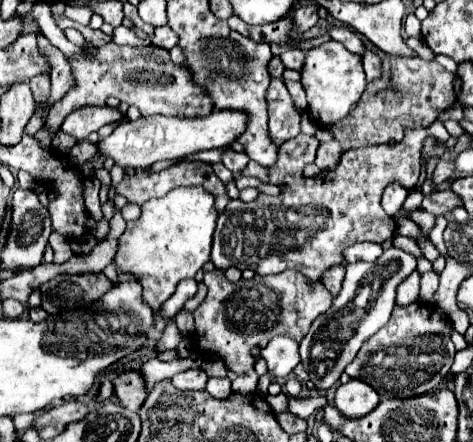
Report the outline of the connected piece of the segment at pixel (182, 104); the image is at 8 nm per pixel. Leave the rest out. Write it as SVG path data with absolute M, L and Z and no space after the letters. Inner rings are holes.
M114 42L102 44L94 50L94 54L76 54L74 58L68 58L68 64L72 68L74 86L68 90L68 94L48 104L50 98L50 72L42 72L34 78L30 78L30 88L36 100L36 110L46 110L44 128L52 134L56 134L64 122L64 118L82 106L104 106L110 96L118 98L120 102L126 102L130 106L136 106L142 116L176 116L176 118L198 118L208 116L212 112L212 102L208 100L208 94L204 88L196 88L192 84L192 76L188 76L188 68L176 66L170 60L168 50L158 48L154 44L150 46L118 46Z

